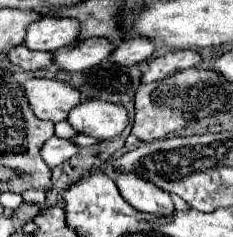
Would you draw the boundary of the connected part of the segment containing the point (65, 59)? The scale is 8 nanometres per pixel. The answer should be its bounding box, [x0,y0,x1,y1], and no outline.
[54,38,114,72]

